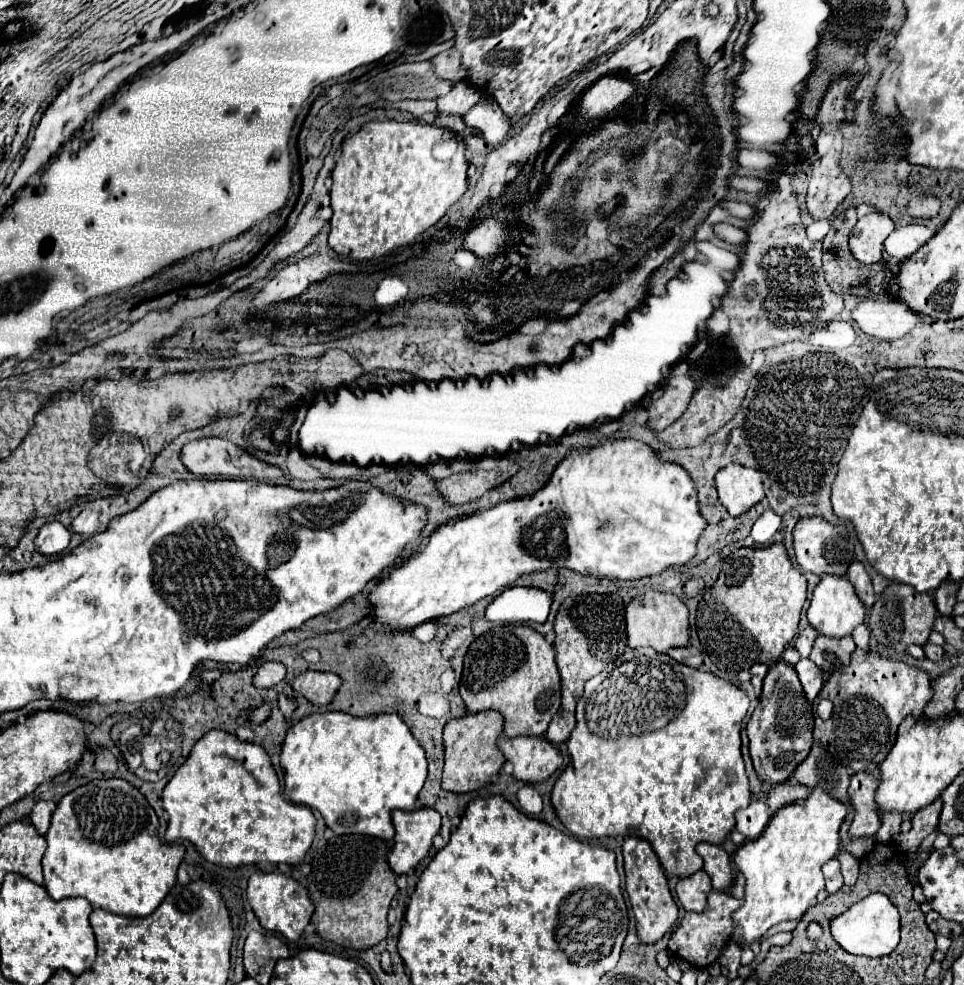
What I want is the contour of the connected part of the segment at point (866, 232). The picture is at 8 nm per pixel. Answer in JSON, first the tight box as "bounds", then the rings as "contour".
{"bounds":[850,211,896,263],"contour":[[[882,211],[858,219],[858,223],[850,233],[852,255],[860,263],[880,261],[884,253],[884,241],[894,231],[894,227],[896,223],[888,219],[888,215],[884,215]]]}

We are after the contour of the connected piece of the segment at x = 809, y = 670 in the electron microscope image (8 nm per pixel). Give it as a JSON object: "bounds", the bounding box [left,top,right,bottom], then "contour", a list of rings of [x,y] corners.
{"bounds":[796,659,824,701],"contour":[[[800,659],[796,663],[796,673],[800,677],[800,683],[804,687],[804,693],[810,701],[816,699],[816,695],[822,691],[824,687],[824,679],[822,679],[822,671],[810,661],[810,659]]]}

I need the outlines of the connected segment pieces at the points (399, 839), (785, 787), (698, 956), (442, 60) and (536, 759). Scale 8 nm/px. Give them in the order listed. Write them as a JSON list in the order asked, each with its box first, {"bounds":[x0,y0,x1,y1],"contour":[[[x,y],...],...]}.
[{"bounds":[388,809,440,875],"contour":[[[434,809],[416,811],[392,811],[392,823],[396,829],[394,847],[388,855],[388,863],[396,875],[414,869],[430,851],[432,837],[440,831],[440,813]]]},{"bounds":[768,783,808,815],"contour":[[[780,783],[780,785],[774,785],[770,791],[768,791],[768,809],[770,809],[770,815],[774,815],[778,809],[790,805],[790,803],[802,803],[804,799],[808,797],[808,789],[804,785],[792,785],[792,783]]]},{"bounds":[668,891,740,967],"contour":[[[712,891],[708,895],[708,909],[702,913],[686,913],[686,917],[678,923],[676,931],[670,937],[668,949],[672,955],[688,961],[694,967],[708,967],[712,965],[718,955],[720,949],[726,945],[726,941],[732,935],[732,913],[740,907],[740,901],[734,899],[730,893],[726,891]]]},{"bounds":[432,47,466,83],"contour":[[[454,47],[448,49],[448,51],[438,53],[432,59],[432,67],[434,67],[436,77],[440,77],[440,79],[452,79],[454,83],[458,83],[466,77],[466,69],[462,67],[460,53]]]},{"bounds":[498,737,564,783],"contour":[[[500,737],[498,747],[514,765],[514,777],[524,783],[542,783],[564,763],[560,751],[544,737]]]}]

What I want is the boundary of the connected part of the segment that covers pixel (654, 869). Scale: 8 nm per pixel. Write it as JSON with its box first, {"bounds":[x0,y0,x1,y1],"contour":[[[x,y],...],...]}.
{"bounds":[622,837,678,943],"contour":[[[626,837],[622,853],[624,853],[624,871],[626,871],[626,891],[628,891],[628,899],[636,917],[638,939],[642,943],[656,943],[674,929],[678,921],[678,905],[674,903],[672,893],[668,889],[664,869],[652,845],[646,839]]]}

